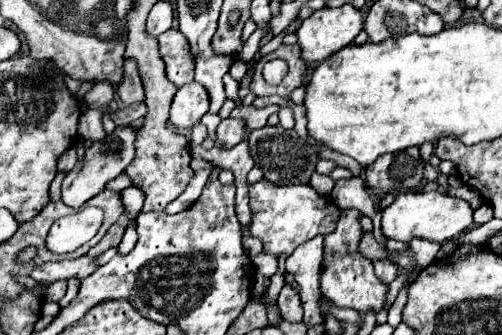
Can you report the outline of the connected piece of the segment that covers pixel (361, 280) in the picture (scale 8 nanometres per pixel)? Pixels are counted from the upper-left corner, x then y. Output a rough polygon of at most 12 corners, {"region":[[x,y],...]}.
{"region":[[361,212],[325,236],[321,292],[339,308],[383,312],[387,284],[357,252]]}

